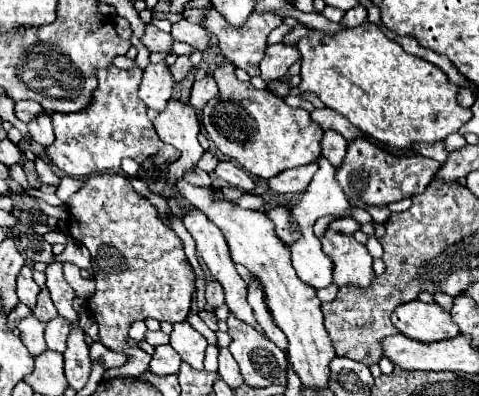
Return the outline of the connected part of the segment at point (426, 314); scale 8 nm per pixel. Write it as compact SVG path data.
M421 300L397 306L391 314L391 322L401 334L419 342L439 342L459 334L449 312L439 304L425 304Z

